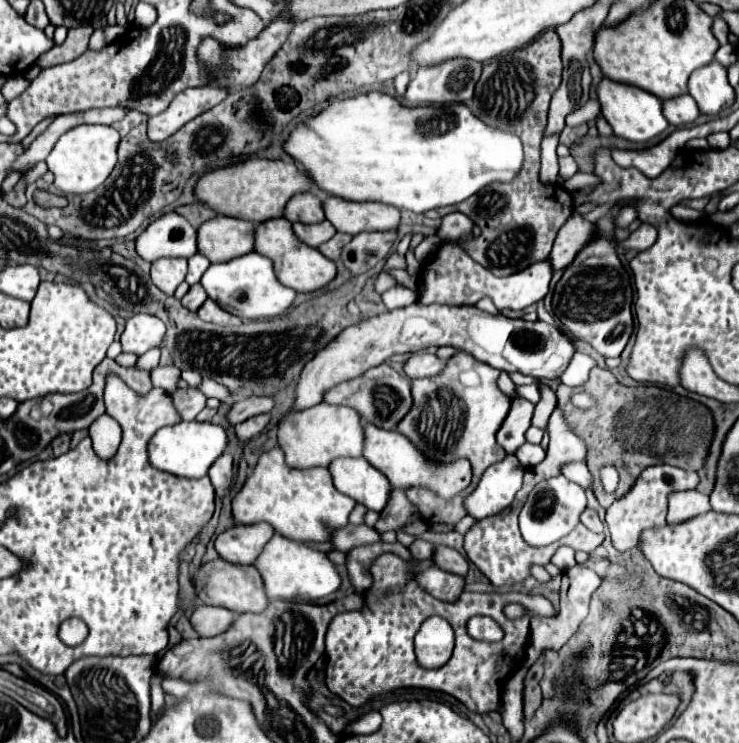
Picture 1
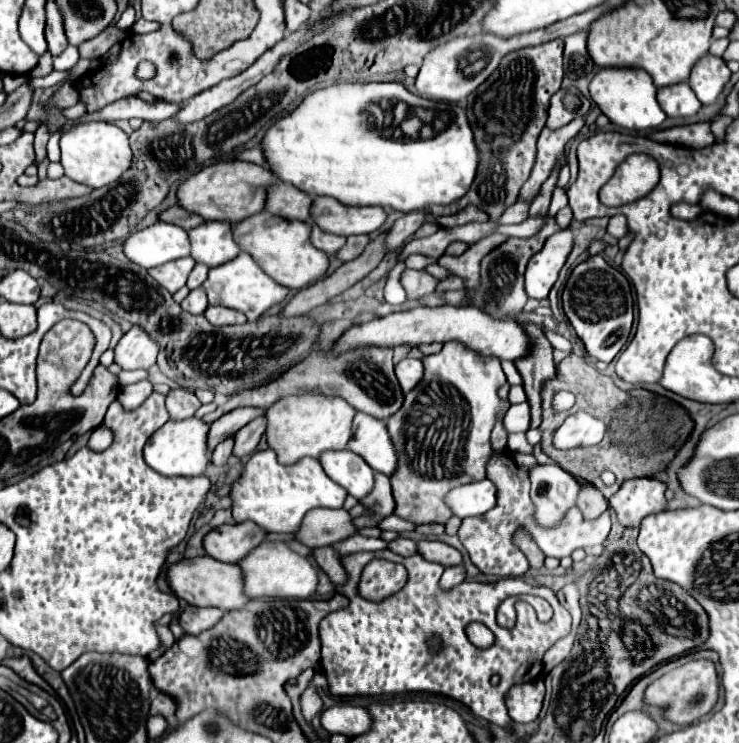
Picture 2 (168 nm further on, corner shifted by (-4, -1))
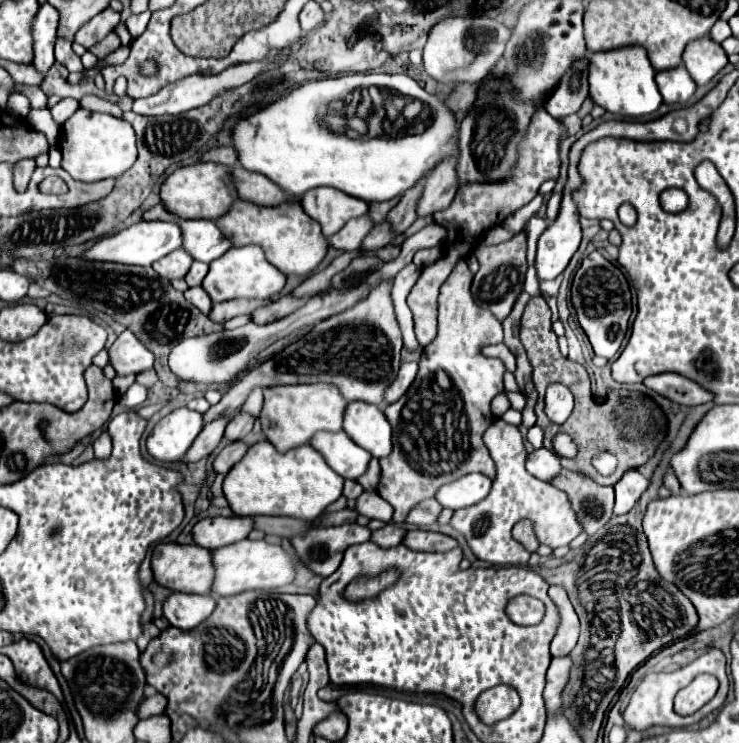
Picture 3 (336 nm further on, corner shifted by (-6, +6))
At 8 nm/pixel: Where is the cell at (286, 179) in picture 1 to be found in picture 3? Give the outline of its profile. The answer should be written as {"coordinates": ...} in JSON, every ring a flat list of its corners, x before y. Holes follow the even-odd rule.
{"coordinates":[[201,162,201,164,177,168,161,184,161,192,159,192,161,204,165,206,165,210,169,210,173,216,177,216,181,220,185,220,185,218,217,220,219,216,223,216,223,212,227,212,231,202,237,198,233,186,227,184,225,180,229,180,229,170,225,166,213,164,213,162,205,162,205,164]]}

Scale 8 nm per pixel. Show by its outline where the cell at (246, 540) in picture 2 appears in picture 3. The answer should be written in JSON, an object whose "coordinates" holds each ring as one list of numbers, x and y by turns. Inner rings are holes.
{"coordinates":[[231,516,231,518,203,518,199,520,193,530,193,542,199,544,201,548,207,550,215,550,233,542,239,542,243,538,247,538,247,534,253,528,253,520,247,518,239,518,239,516]]}

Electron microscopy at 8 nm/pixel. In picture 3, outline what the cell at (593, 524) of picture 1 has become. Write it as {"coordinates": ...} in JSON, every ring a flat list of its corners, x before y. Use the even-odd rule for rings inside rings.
{"coordinates":[[561,470,551,486,563,490,569,496,569,502,577,514,583,532,593,536,599,528,603,528,613,516,613,486,601,486,579,472]]}

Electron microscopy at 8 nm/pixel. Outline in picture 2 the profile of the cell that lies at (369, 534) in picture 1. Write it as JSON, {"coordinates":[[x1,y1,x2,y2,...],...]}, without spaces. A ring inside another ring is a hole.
{"coordinates":[[313,509,305,515,301,523,301,533,297,533,297,541,307,547,327,547,355,535,357,529,353,525,351,515,345,509]]}

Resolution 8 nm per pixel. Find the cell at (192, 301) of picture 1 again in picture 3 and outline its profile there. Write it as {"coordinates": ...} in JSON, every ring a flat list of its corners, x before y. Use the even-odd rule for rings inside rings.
{"coordinates":[[201,286,189,288,189,290,185,292,185,298,187,298,193,306,197,306,203,314,209,314,209,310,211,310,211,306,213,306,211,298,207,296,207,292,205,292]]}

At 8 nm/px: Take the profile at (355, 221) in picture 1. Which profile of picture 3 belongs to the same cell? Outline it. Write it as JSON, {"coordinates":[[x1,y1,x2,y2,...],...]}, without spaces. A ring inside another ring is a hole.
{"coordinates":[[327,186,305,192,301,206,313,220,321,224,325,238,339,232,339,228,343,228,347,220,357,218,369,210,367,202]]}

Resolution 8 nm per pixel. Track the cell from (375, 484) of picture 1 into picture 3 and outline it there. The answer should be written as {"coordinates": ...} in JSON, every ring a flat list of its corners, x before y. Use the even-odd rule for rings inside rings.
{"coordinates":[[343,430,339,432,317,432,309,444,323,454,325,462,343,478,357,480,371,460,371,454,357,446]]}

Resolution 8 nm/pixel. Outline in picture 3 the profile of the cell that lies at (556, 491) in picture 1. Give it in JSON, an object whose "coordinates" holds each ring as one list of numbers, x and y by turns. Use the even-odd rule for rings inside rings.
{"coordinates":[[539,448,539,450,533,450,529,456,527,456,527,462,525,462,527,470,543,480,543,482,549,482,555,474,559,474,559,456,553,452,553,450,547,450,547,448]]}

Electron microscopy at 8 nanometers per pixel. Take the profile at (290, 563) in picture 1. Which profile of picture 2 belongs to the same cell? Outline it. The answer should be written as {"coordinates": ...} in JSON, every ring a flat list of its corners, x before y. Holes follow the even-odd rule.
{"coordinates":[[265,541,245,561,239,561,239,567,245,573,245,591,249,597,281,597,281,599,311,599,319,587,319,575,315,565,289,549,283,541]]}

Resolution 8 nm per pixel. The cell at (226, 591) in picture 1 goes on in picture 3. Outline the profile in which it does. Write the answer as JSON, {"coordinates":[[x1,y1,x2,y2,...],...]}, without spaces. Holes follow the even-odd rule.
{"coordinates":[[163,542,157,544,151,558,151,568,155,582,161,586,175,590,175,592,187,592,187,594,209,594,211,582,213,582,213,566,211,566,211,552,197,546,197,544,177,544,177,542]]}

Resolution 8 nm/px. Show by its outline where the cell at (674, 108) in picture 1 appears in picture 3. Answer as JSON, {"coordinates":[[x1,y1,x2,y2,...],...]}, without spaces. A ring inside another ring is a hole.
{"coordinates":[[679,66,675,70,657,72,655,82,659,86,659,92,661,92,665,104,687,102,693,96,695,88,697,88,695,82,693,82,693,78,687,74,685,66]]}

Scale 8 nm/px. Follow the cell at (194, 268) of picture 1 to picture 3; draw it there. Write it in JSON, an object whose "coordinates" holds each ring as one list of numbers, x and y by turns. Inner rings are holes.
{"coordinates":[[193,262,193,266,189,268,187,276,185,276,185,282,189,286,201,286,203,278,207,276,207,270,209,270,209,264,203,264,203,262]]}

